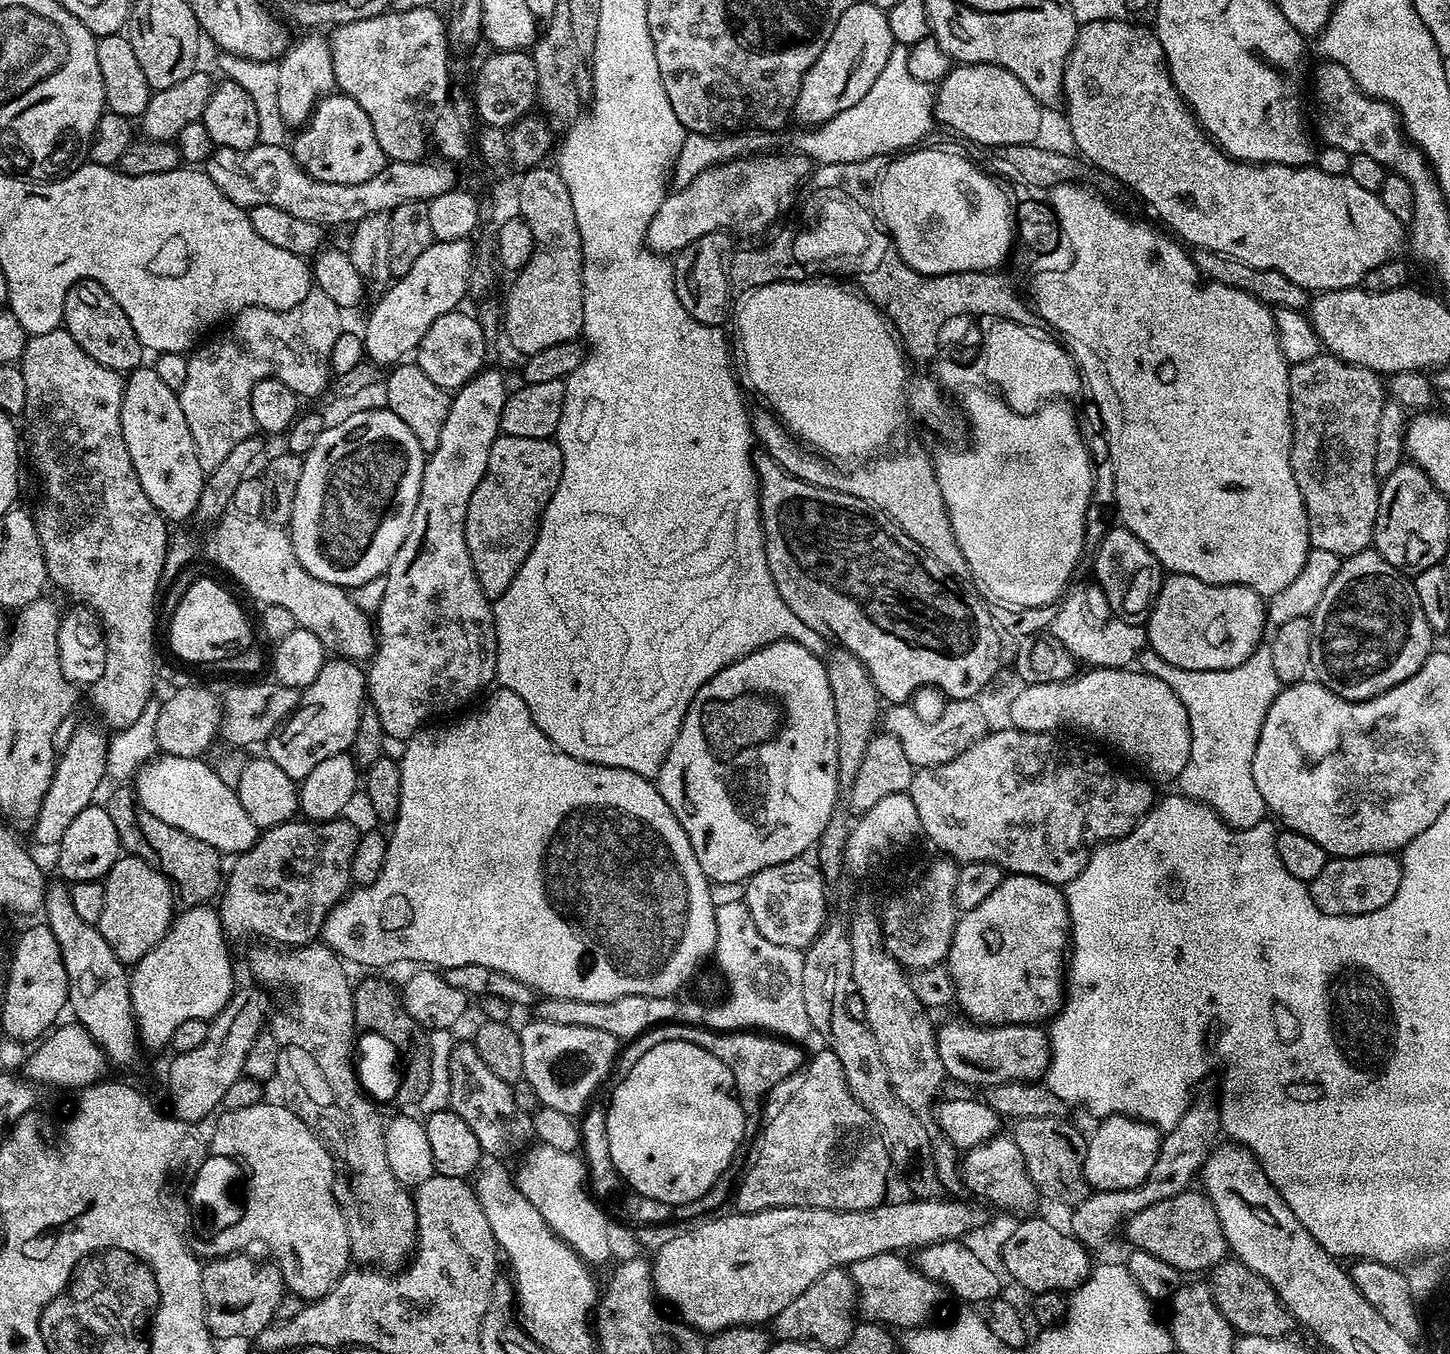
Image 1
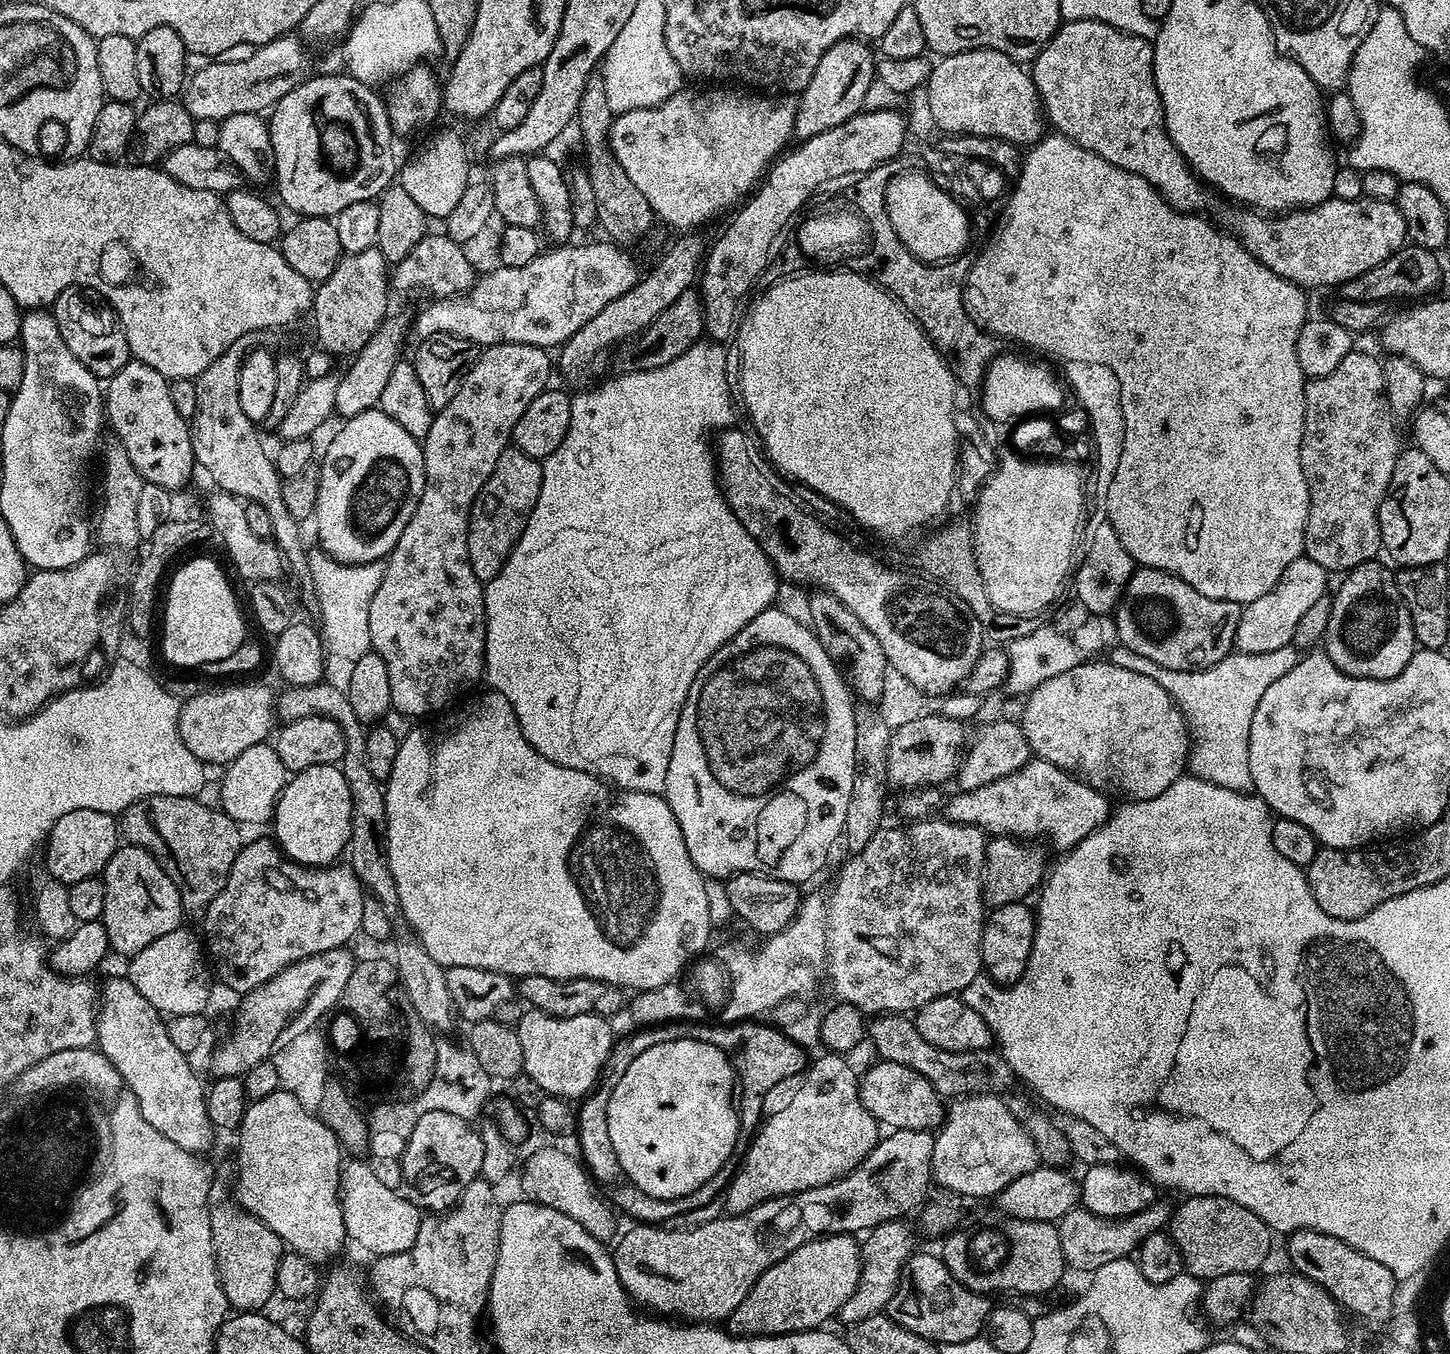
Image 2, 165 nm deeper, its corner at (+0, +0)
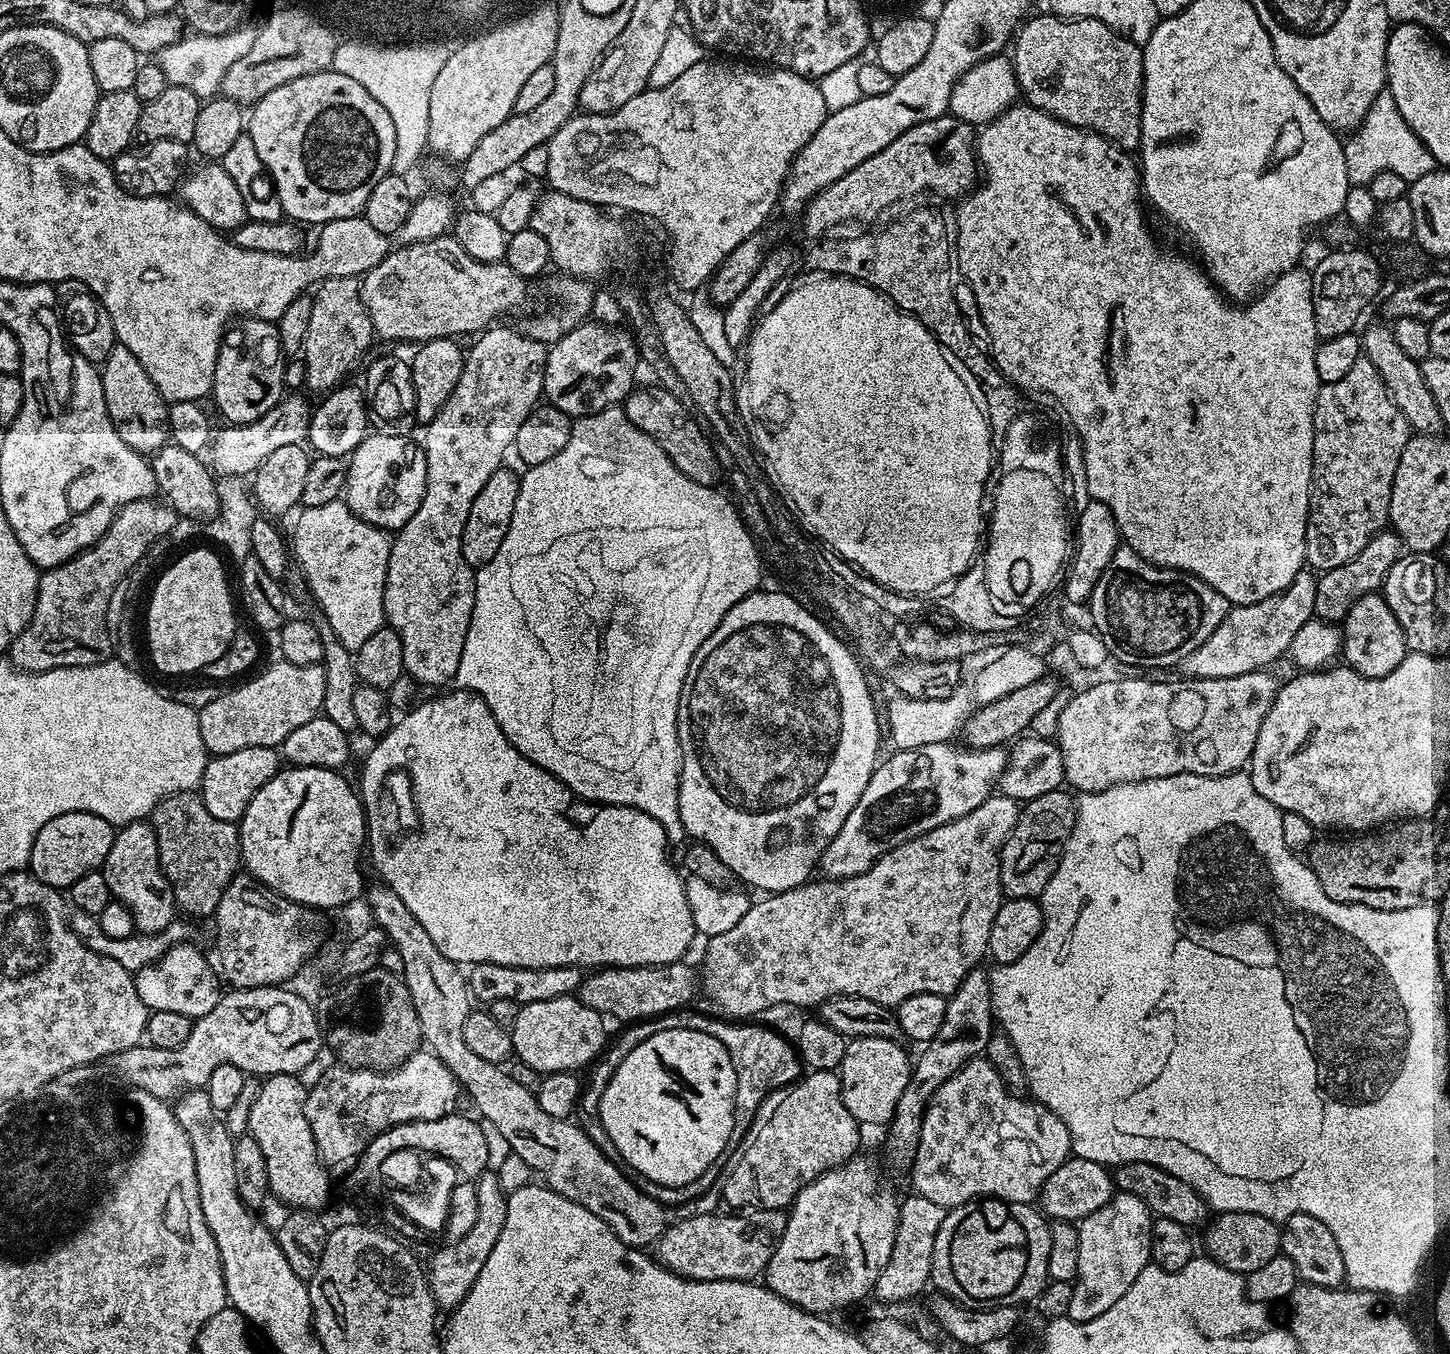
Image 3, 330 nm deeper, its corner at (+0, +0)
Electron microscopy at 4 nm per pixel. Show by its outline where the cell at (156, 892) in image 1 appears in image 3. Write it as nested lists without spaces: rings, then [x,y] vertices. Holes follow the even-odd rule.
[[[151,823],[123,825],[116,832],[102,871],[106,878],[106,886],[110,886],[112,899],[126,906],[126,910],[130,910],[137,933],[149,936],[161,932],[177,919],[178,909],[174,890],[160,865],[158,842]]]

